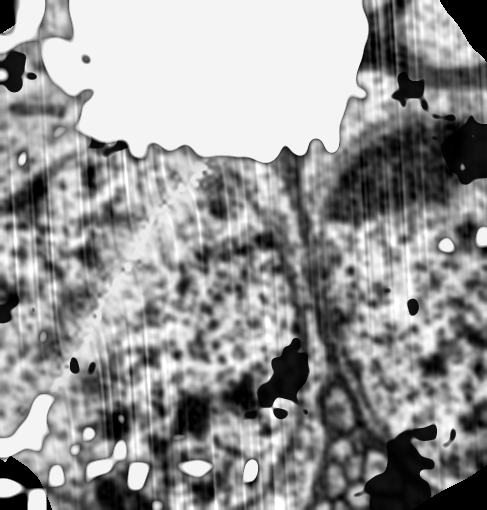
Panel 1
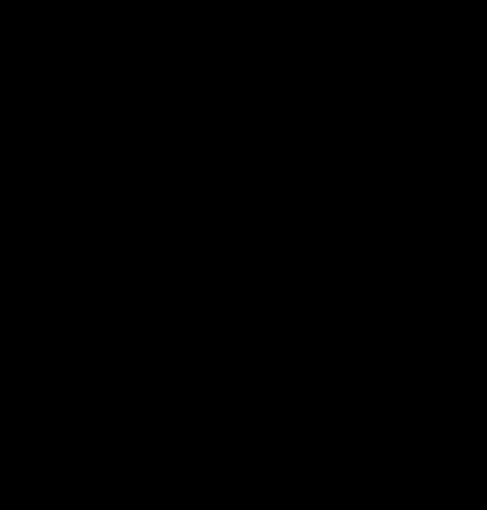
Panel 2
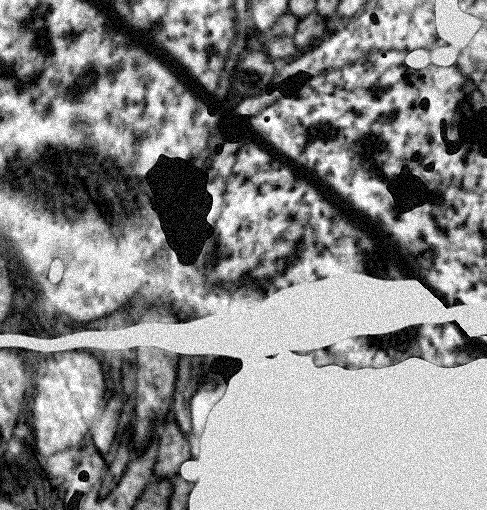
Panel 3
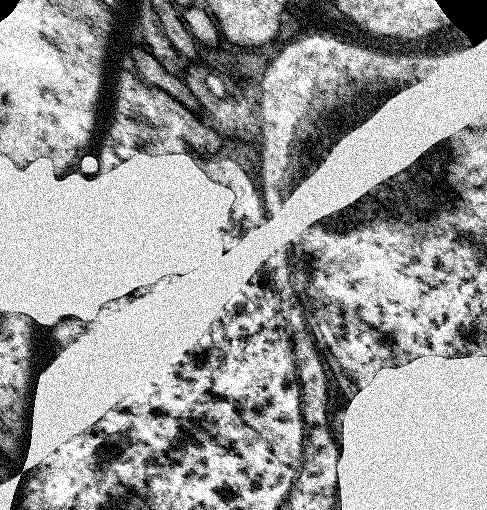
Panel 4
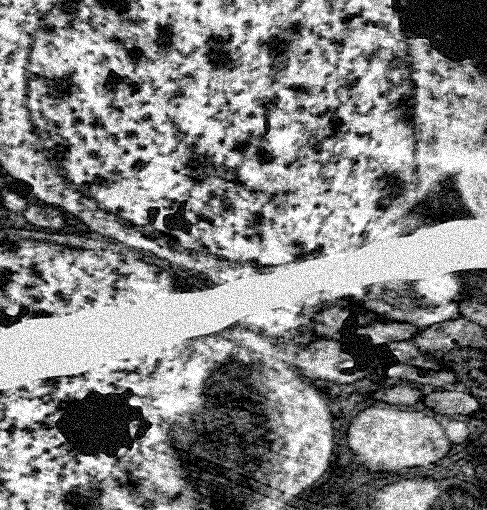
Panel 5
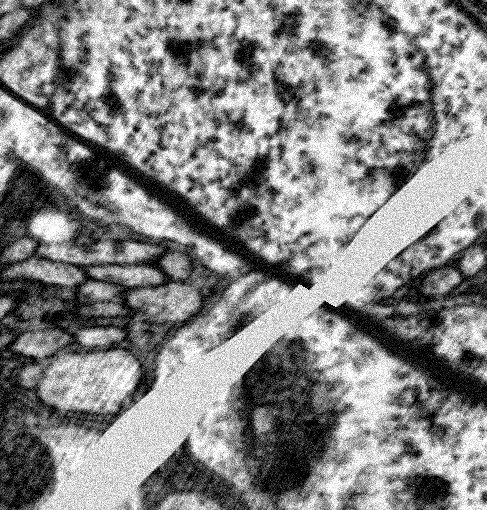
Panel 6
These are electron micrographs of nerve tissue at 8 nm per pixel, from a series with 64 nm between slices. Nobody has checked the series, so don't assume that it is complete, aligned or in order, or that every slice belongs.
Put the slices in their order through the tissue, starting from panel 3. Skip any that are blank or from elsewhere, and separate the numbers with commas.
3, 1, 4, 5, 6

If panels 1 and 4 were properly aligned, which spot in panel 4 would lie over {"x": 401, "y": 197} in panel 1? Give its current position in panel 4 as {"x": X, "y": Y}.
{"x": 393, "y": 209}

